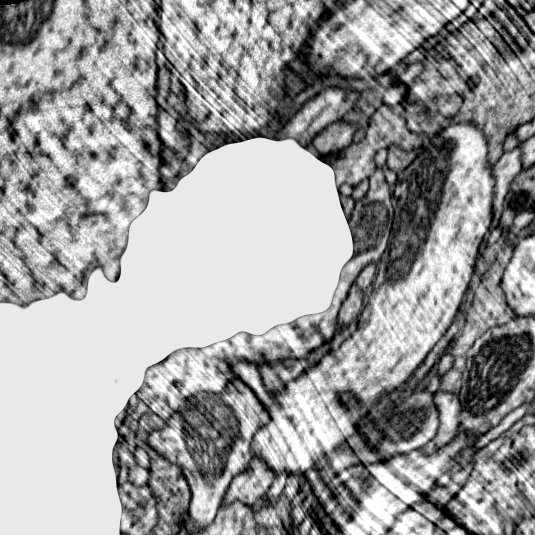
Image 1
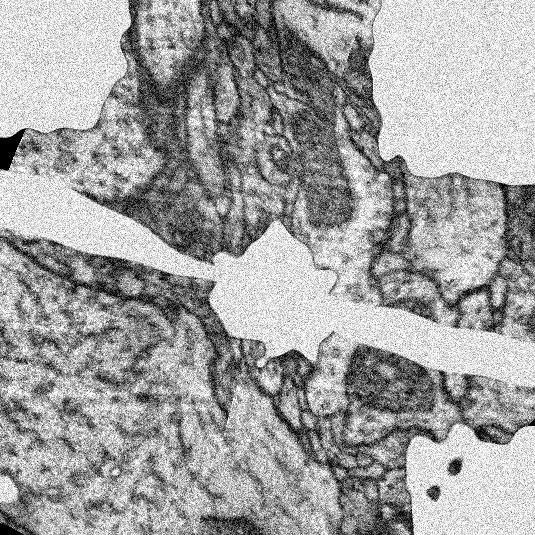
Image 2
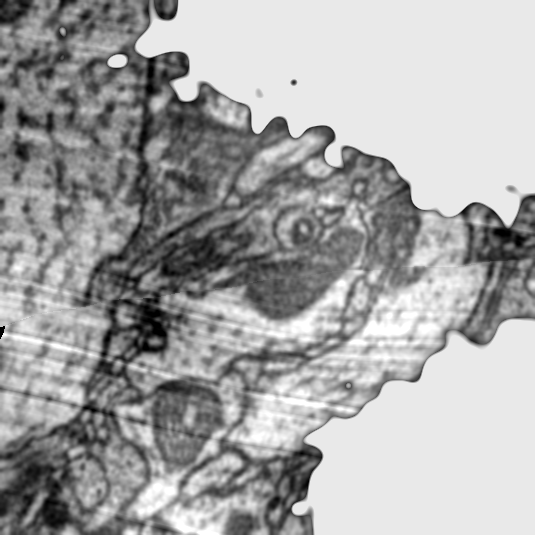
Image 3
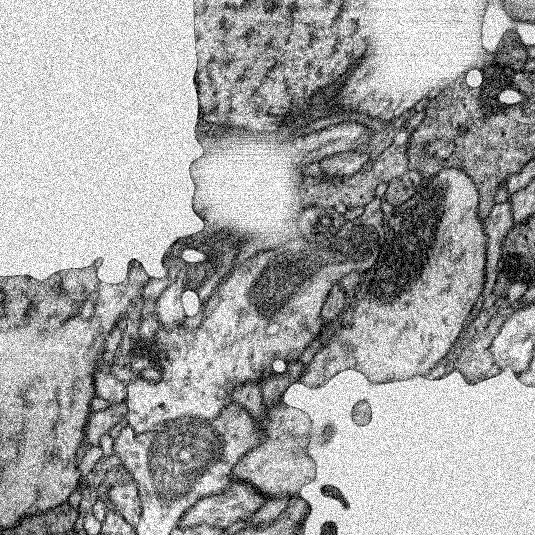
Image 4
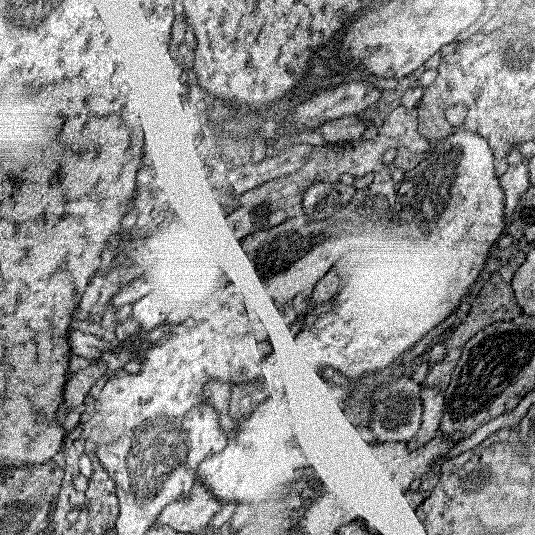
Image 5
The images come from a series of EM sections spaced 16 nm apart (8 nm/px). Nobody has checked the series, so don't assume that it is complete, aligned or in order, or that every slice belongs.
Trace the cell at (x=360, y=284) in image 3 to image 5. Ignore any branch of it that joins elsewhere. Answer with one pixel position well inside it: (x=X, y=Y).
(x=327, y=288)

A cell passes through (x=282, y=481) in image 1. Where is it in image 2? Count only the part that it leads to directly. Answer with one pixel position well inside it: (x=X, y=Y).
(x=499, y=289)

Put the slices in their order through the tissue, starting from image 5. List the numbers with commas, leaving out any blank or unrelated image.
5, 1, 4, 2, 3

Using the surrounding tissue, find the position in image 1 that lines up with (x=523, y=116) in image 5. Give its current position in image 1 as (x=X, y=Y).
(x=521, y=98)

